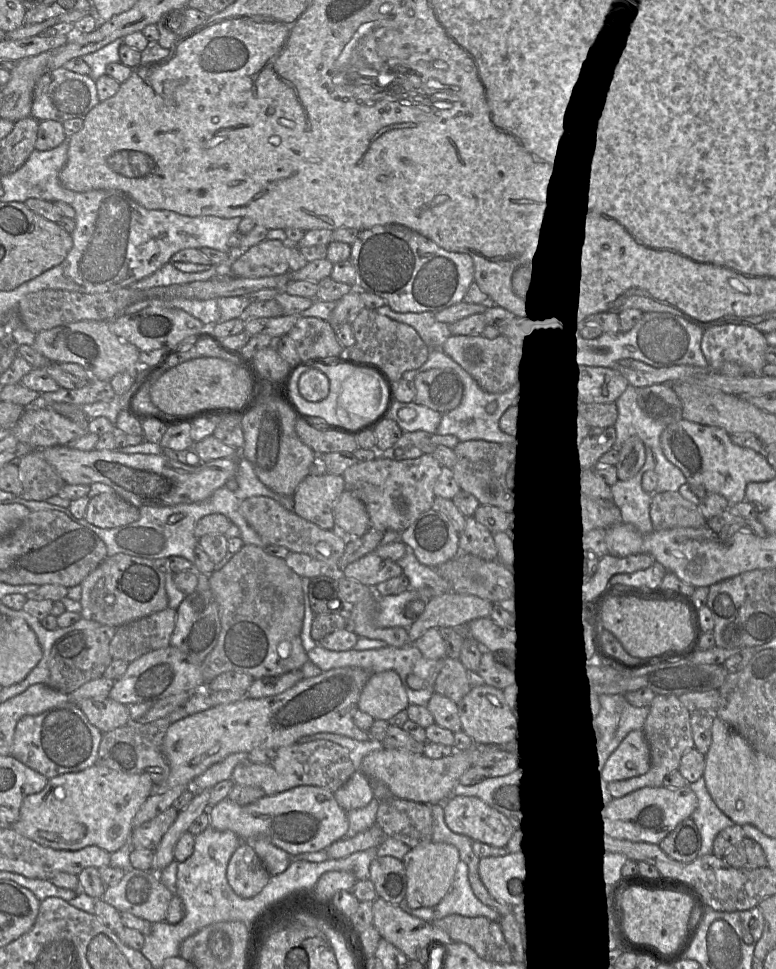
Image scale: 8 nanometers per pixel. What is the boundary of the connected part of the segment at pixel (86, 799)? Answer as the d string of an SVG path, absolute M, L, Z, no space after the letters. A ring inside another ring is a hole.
M96 763L84 770L48 779L41 792L23 799L19 819L10 827L56 850L79 850L95 845L112 853L129 842L133 819L153 786L147 773L130 774Z

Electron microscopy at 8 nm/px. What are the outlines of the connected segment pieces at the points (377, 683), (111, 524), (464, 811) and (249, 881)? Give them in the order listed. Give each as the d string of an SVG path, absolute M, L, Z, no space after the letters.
M387 670L371 674L360 694L358 708L375 720L389 721L409 704L399 674Z
M116 492L101 493L91 497L85 519L99 528L116 528L139 519L139 508Z
M450 796L443 807L447 826L473 841L505 847L515 832L502 813L478 797Z
M242 843L231 856L227 880L237 895L251 898L270 881L271 874L249 843Z

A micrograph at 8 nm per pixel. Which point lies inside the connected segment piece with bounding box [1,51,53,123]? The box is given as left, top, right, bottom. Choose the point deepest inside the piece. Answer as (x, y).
(17, 102)

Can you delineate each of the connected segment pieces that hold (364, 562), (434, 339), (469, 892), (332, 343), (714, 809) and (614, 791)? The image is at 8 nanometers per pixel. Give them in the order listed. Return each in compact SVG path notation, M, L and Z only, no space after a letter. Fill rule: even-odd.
M374 551L347 564L343 573L348 578L374 588L383 581L402 575L403 569L397 562L381 558Z
M387 304L374 309L378 314L413 327L430 349L441 349L451 335L448 324L434 318L433 312L396 312Z
M459 861L452 887L447 895L436 905L425 908L411 909L404 904L400 905L413 916L427 922L432 922L452 914L467 917L484 916L491 921L500 921L500 914L493 908L483 904L474 894L468 878L468 867Z
M299 317L287 335L293 340L301 362L344 355L344 347L327 320Z
M704 778L691 783L688 787L695 793L698 801L698 806L691 815L691 819L697 825L701 834L701 855L713 854L715 837L721 830L734 825L734 822L713 802Z
M656 695L654 697L642 731L650 750L650 768L641 776L607 784L605 789L612 800L617 800L641 788L661 787L664 778L669 773L679 769L682 756L694 748L690 712L676 696Z

